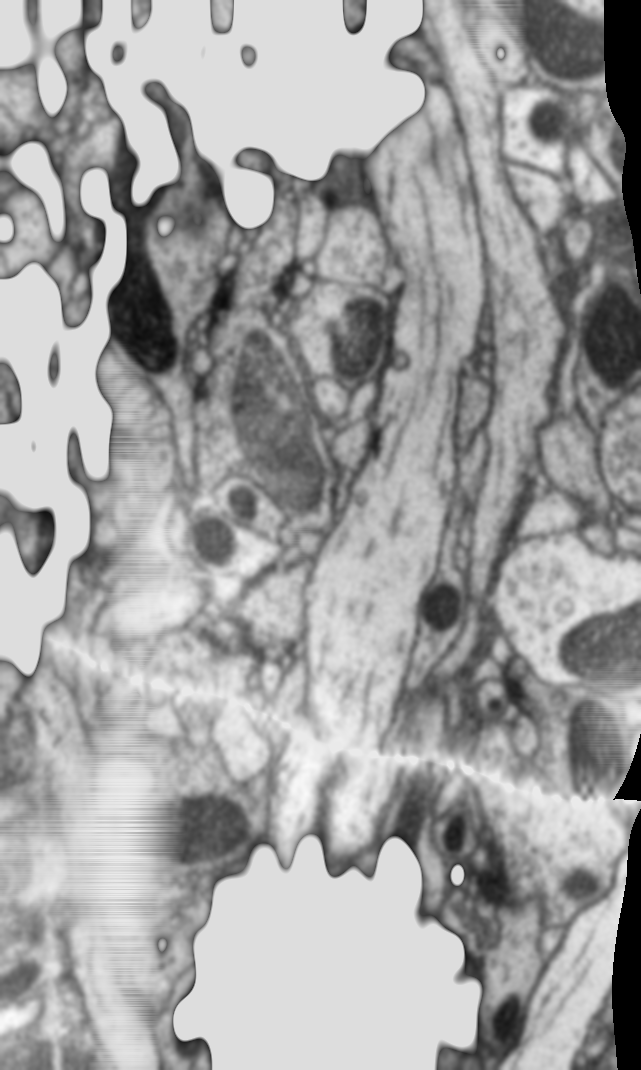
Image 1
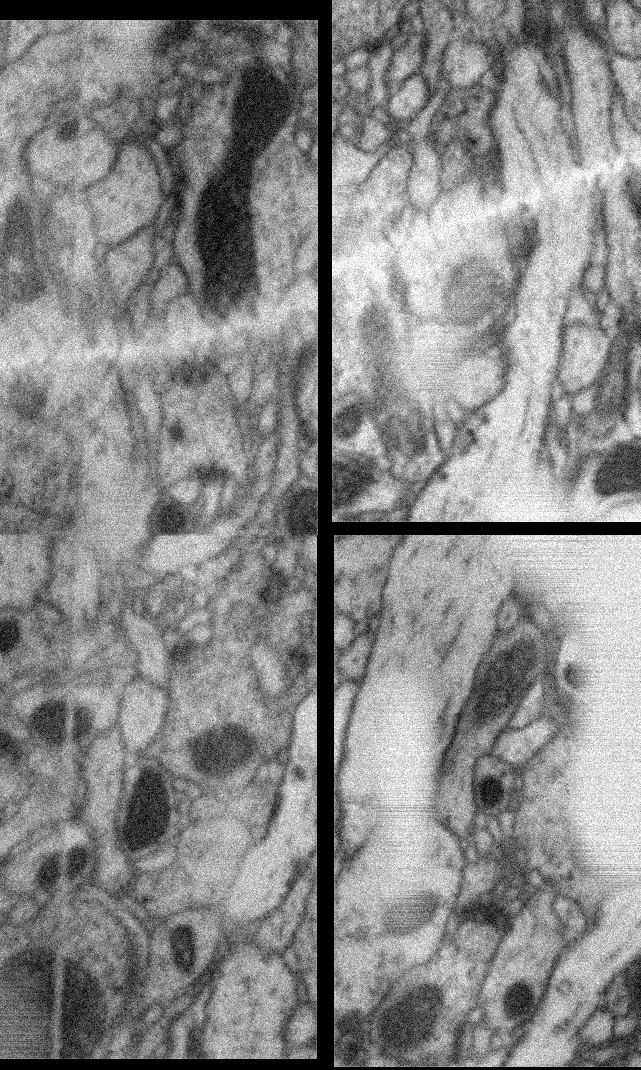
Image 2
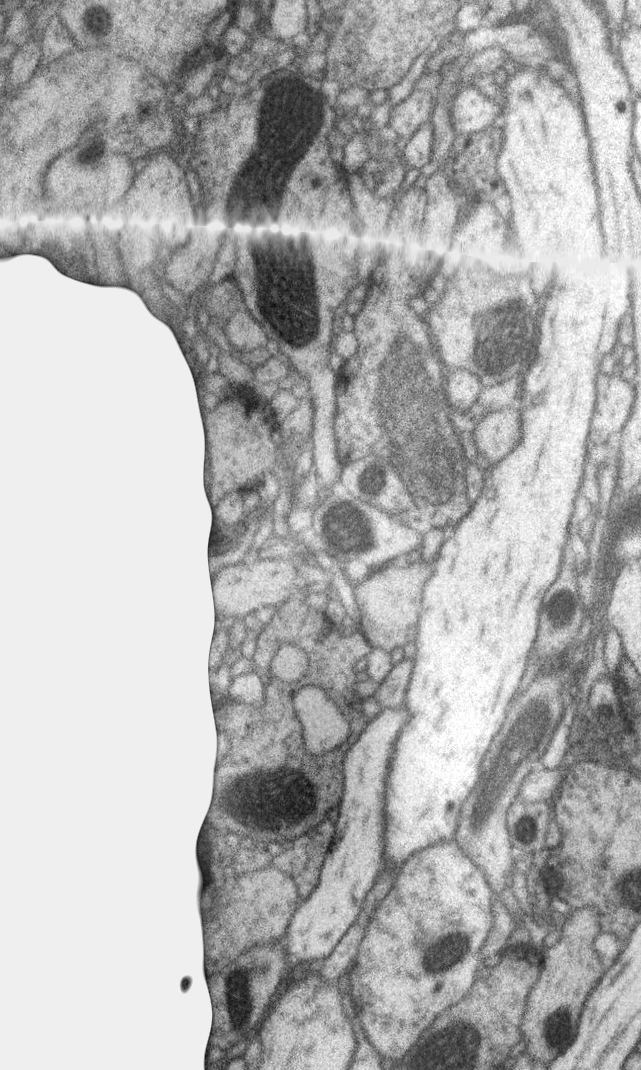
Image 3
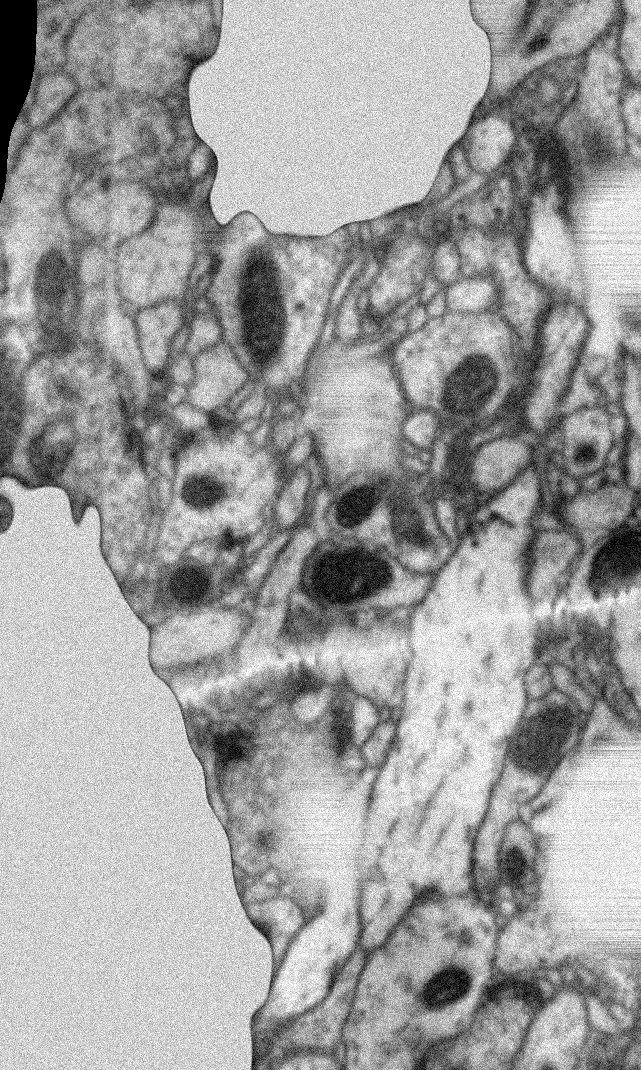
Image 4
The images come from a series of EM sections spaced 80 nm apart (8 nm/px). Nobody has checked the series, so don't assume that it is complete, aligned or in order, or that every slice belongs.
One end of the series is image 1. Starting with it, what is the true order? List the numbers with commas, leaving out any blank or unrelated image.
1, 3, 2, 4

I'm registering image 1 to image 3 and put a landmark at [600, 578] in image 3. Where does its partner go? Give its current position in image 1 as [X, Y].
[478, 574]

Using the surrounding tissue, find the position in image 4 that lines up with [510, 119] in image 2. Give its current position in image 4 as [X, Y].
[527, 205]

